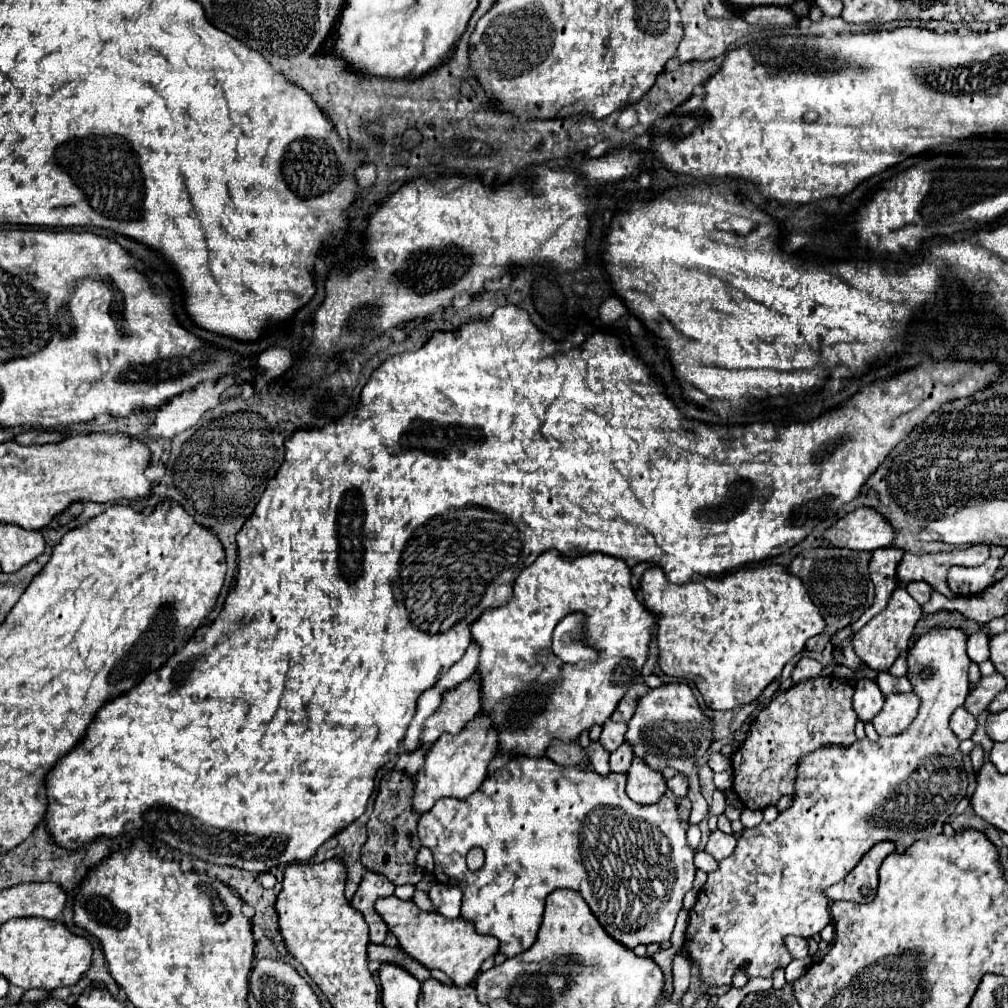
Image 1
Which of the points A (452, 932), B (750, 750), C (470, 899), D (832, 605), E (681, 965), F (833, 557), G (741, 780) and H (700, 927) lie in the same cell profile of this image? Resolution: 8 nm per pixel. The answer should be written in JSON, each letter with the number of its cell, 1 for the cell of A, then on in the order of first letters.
{"A":1,"B":2,"C":3,"D":4,"E":5,"F":4,"G":2,"H":6}

